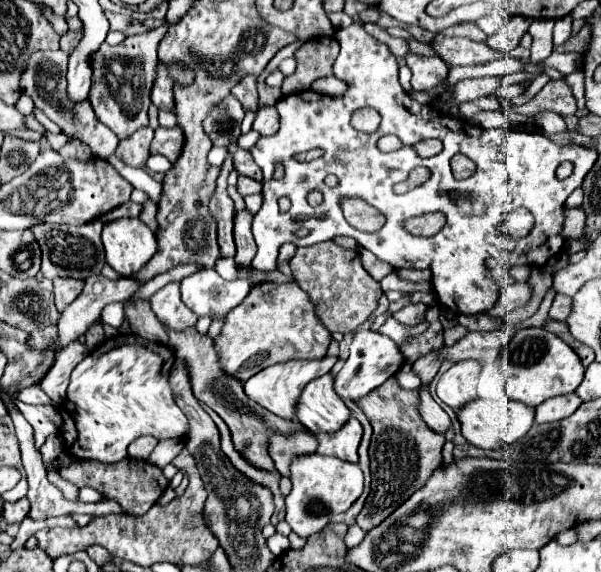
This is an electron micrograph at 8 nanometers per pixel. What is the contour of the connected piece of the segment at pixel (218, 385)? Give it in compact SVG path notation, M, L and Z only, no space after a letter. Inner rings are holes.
M189 327L185 333L169 333L171 337L171 349L175 351L175 357L179 361L185 361L187 373L189 373L189 383L193 387L195 397L209 405L231 429L233 435L233 445L235 449L253 465L261 469L273 469L273 461L267 453L267 437L277 431L277 433L291 433L301 429L303 425L299 421L287 421L271 411L265 411L261 405L253 403L245 393L243 393L243 383L237 379L231 379L229 375L223 373L223 369L217 363L217 353L213 351L213 339L207 335L199 335L195 327Z

